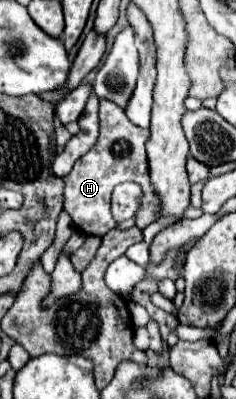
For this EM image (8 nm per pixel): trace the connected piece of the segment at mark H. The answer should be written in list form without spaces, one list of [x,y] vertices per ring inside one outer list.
[[[101,100],[97,144],[73,164],[67,176],[63,176],[65,182],[63,210],[69,212],[79,232],[105,236],[109,230],[117,226],[111,214],[111,192],[117,184],[123,182],[137,182],[143,188],[143,200],[135,214],[135,226],[145,228],[151,222],[155,222],[159,200],[153,194],[153,188],[149,184],[149,174],[147,174],[147,156],[145,156],[147,138],[149,138],[149,130],[131,124],[131,120],[125,116],[125,110],[121,110],[117,104],[109,100]]]

